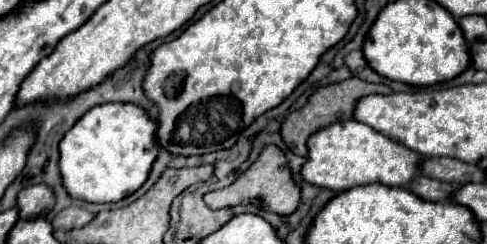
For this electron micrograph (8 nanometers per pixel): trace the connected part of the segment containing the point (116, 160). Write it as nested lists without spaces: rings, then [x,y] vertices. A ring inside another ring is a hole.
[[[103,103],[89,109],[59,143],[59,173],[65,191],[87,203],[113,203],[137,191],[157,157],[155,121],[131,103]]]

